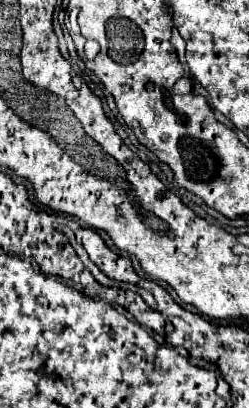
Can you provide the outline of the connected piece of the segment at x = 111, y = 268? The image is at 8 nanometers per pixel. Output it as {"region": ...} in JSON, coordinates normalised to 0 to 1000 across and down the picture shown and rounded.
{"region":[[[333,561],[325,593],[361,635],[438,681],[550,696],[562,679],[538,664],[518,632],[482,630],[418,596],[373,561]]]}

